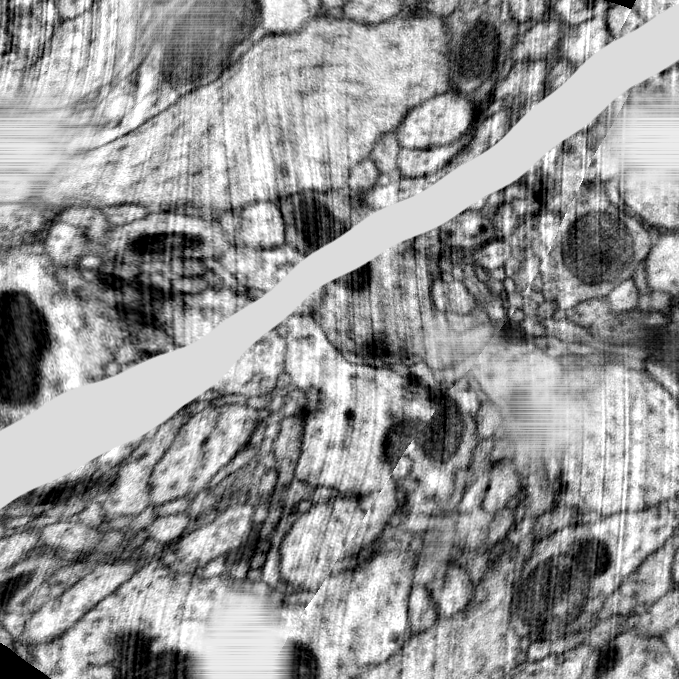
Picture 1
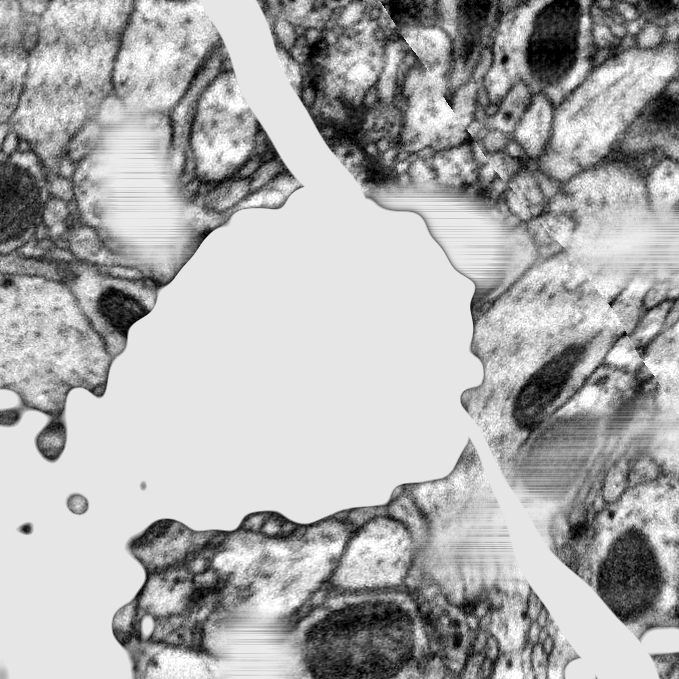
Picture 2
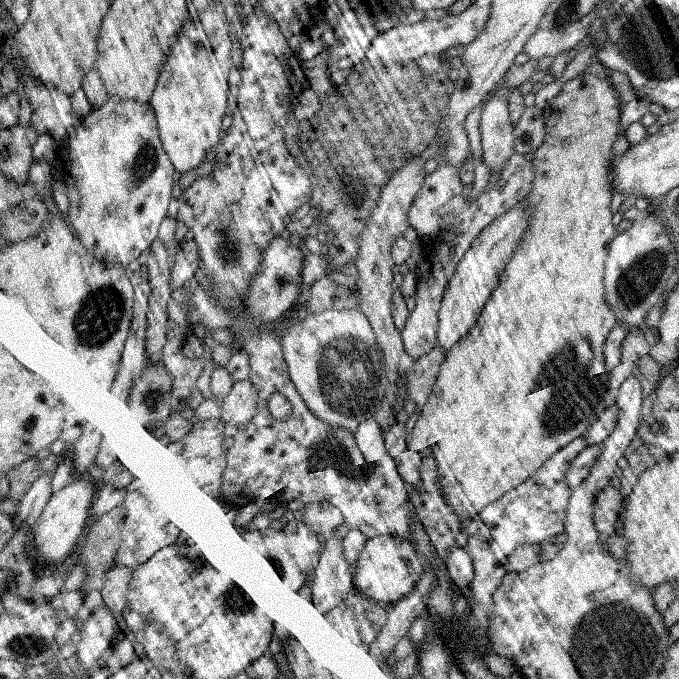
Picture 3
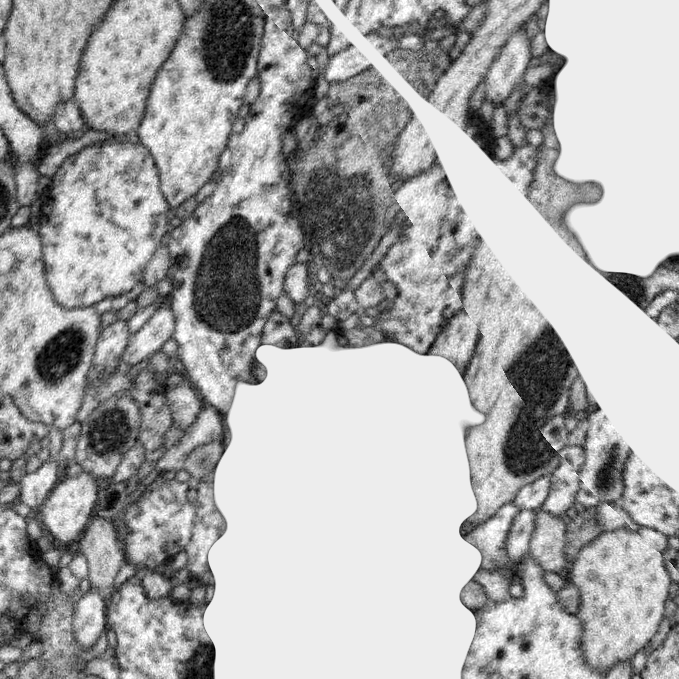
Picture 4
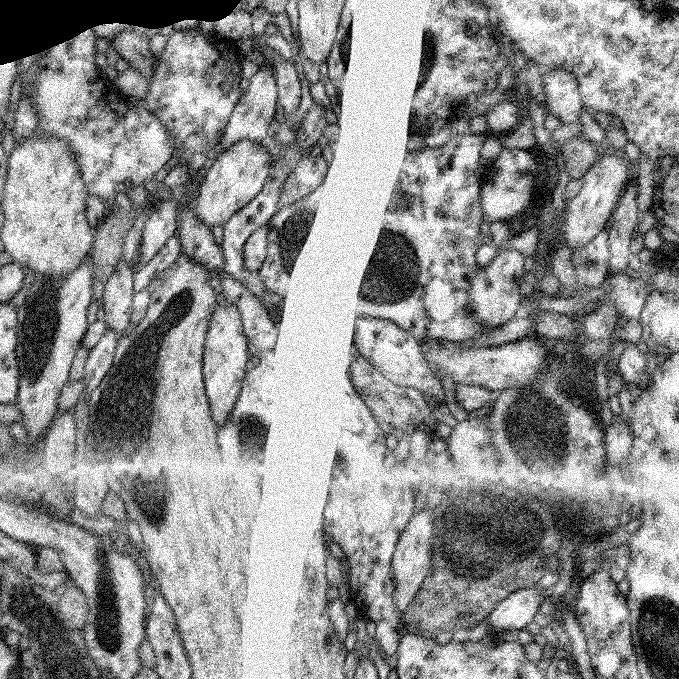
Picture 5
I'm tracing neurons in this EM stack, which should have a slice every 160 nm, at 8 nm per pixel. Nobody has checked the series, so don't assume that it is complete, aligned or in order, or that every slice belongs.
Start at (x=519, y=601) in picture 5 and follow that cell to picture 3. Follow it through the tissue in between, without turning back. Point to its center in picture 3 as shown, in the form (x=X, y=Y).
(x=432, y=37)

